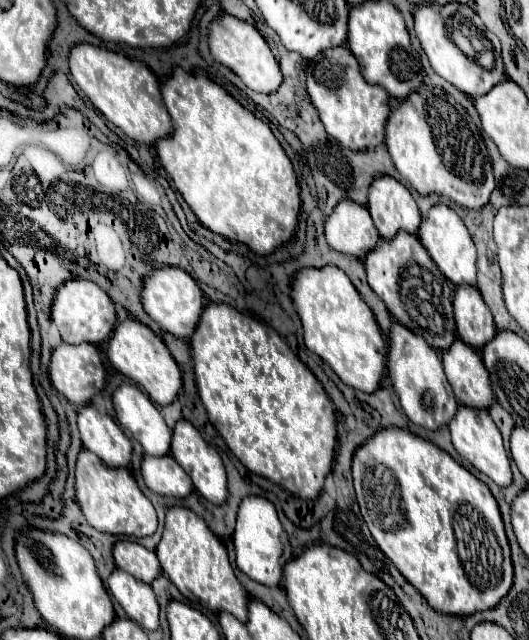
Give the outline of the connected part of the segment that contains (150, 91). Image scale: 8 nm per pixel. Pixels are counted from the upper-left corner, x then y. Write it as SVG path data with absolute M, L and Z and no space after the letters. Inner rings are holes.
M79 43L71 49L69 67L79 89L91 99L91 103L127 137L139 143L155 143L161 137L167 137L173 129L171 117L163 105L159 81L153 71L137 59L129 59L121 53L113 53L103 47L89 43Z

